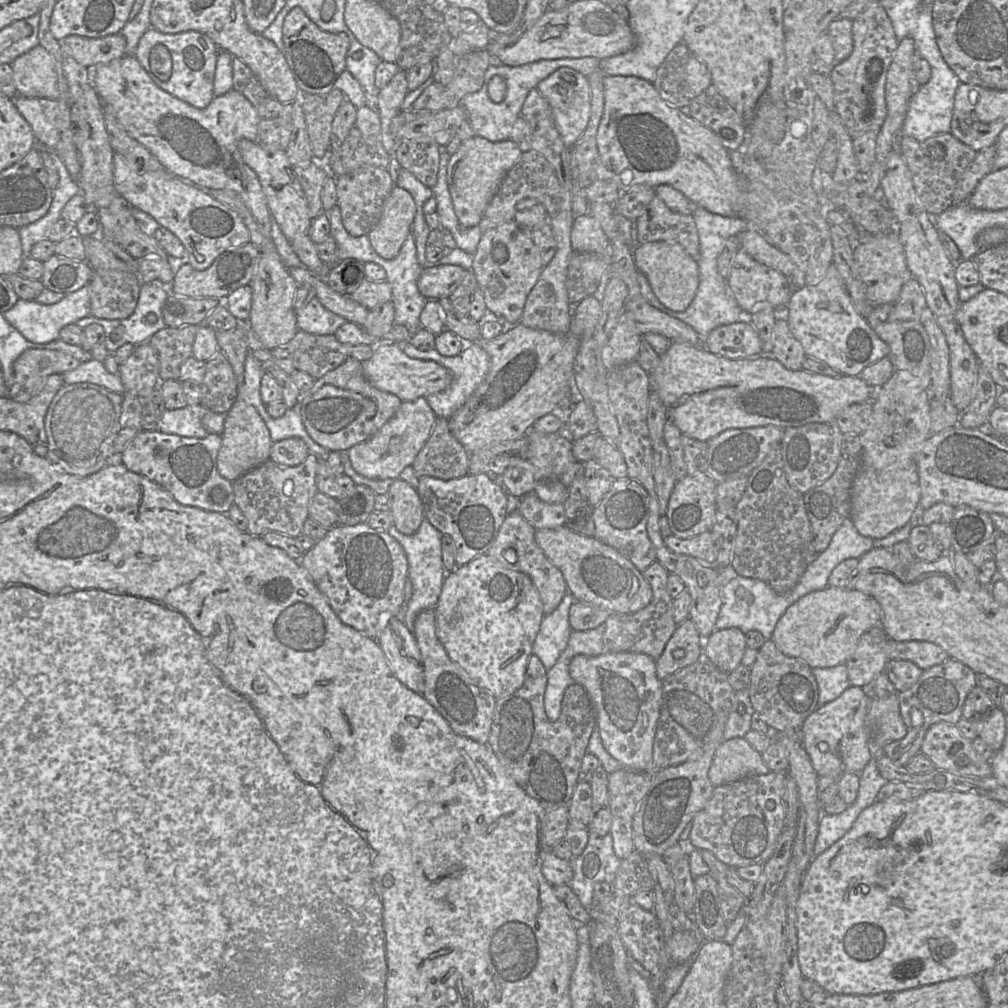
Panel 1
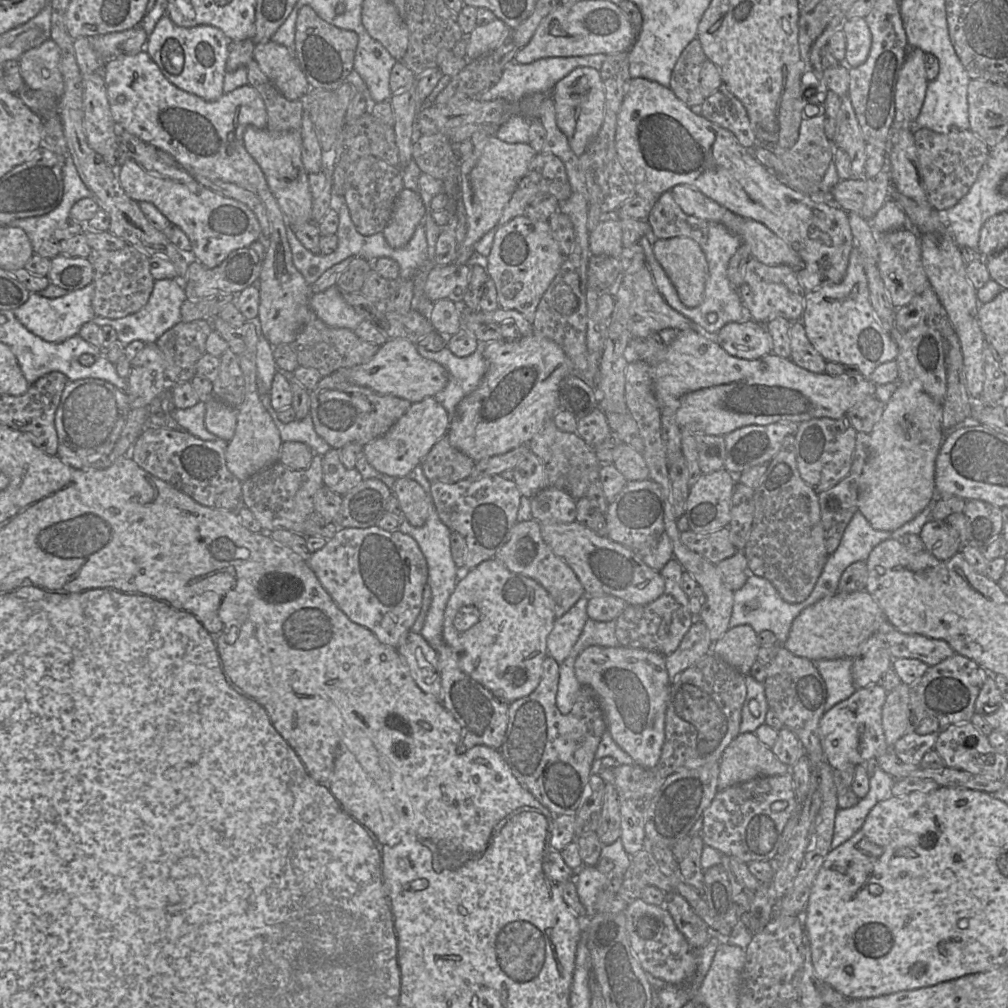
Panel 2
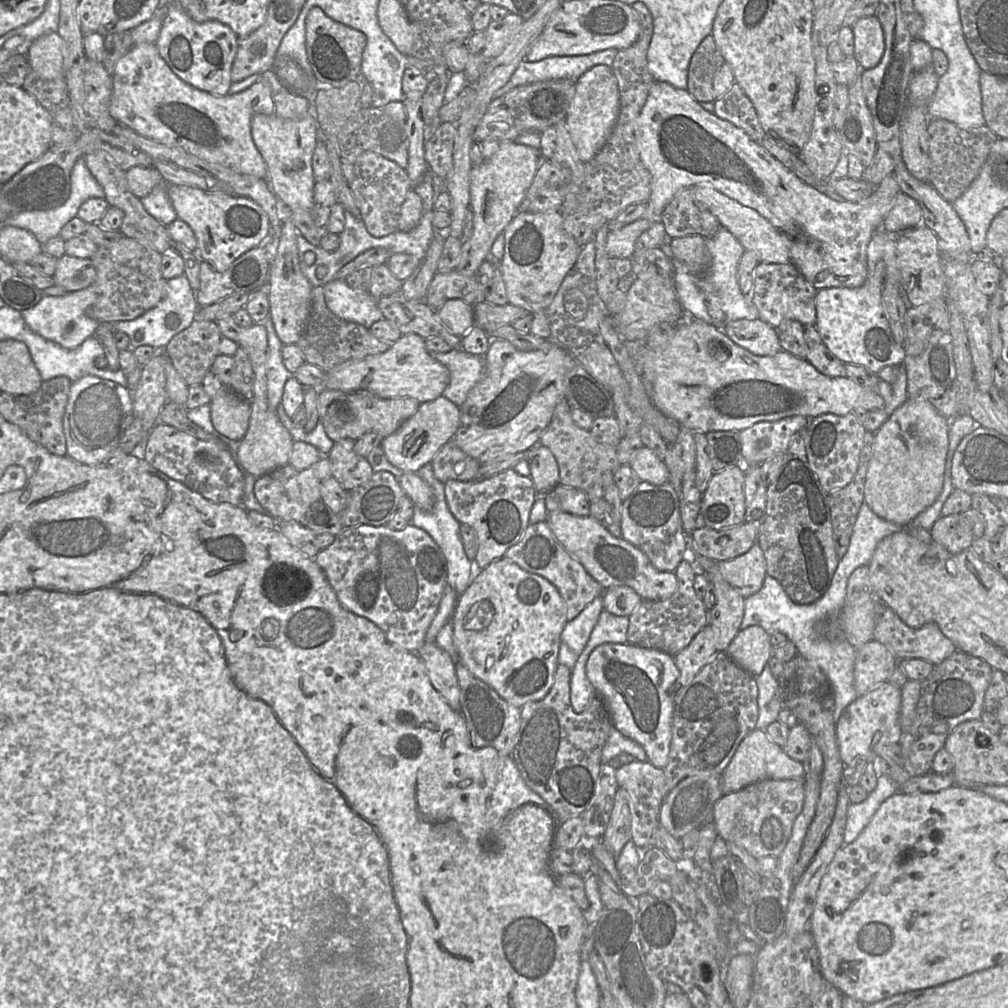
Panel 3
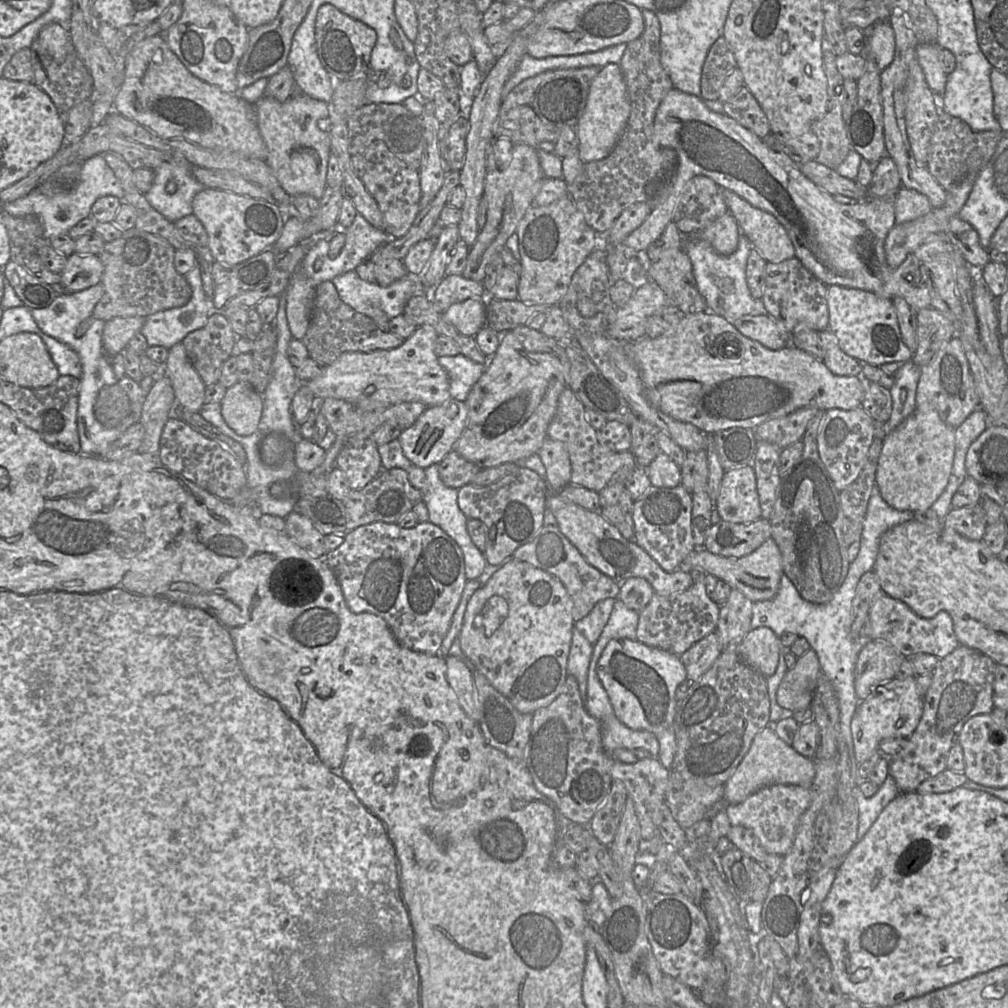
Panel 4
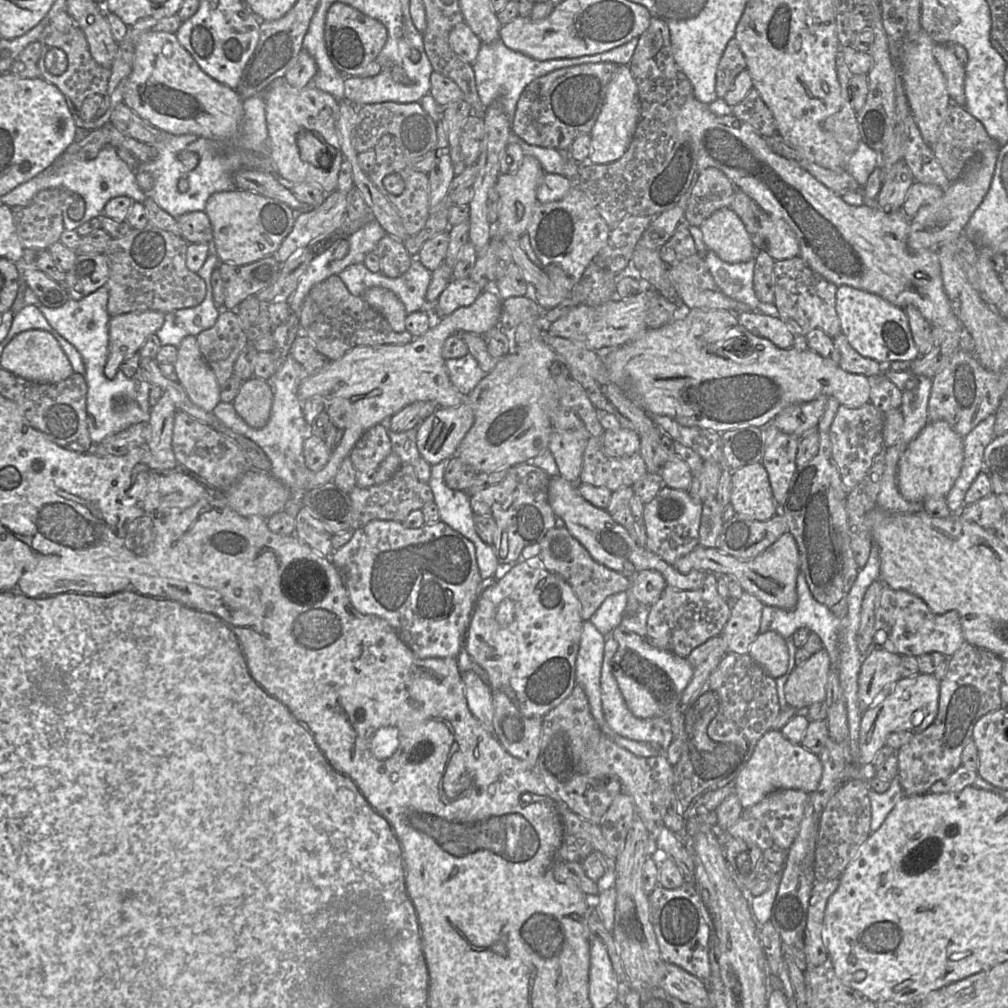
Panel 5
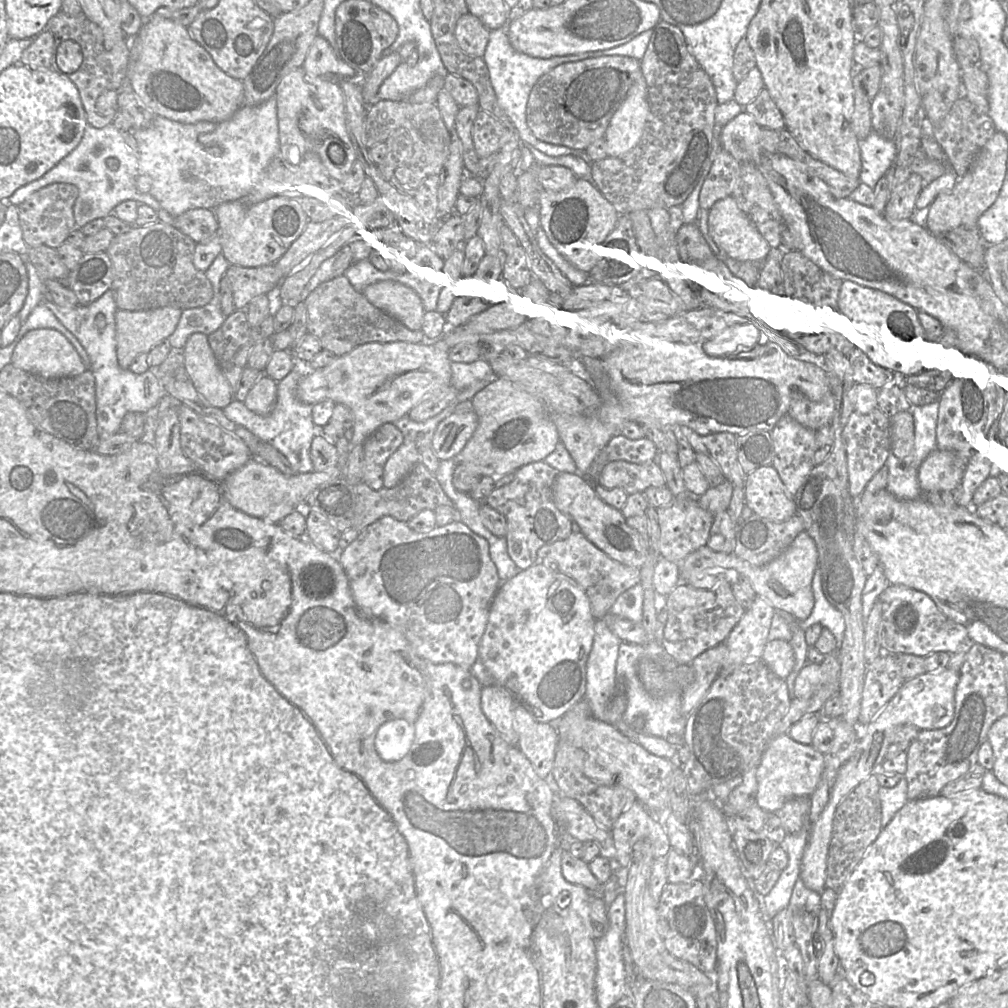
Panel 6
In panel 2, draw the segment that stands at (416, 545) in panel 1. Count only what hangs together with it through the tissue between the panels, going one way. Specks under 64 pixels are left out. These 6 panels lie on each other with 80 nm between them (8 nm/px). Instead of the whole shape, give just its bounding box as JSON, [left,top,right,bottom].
[398,504,459,648]

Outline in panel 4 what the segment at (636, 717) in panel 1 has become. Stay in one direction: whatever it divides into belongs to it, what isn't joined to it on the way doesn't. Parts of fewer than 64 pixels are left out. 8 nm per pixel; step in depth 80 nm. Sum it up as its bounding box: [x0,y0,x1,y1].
[597,639,687,768]

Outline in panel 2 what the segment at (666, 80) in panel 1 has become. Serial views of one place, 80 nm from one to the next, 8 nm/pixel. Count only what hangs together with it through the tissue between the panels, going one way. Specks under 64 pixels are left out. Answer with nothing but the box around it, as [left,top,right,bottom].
[669,39,707,106]

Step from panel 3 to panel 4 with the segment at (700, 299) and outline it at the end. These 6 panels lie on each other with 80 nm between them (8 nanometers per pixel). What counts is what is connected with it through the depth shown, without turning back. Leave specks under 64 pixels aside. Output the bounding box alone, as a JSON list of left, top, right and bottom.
[683,235,767,323]

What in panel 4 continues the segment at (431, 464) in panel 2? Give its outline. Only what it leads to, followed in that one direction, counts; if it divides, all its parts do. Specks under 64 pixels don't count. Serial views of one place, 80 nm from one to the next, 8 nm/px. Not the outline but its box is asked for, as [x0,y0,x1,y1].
[439,449,481,489]

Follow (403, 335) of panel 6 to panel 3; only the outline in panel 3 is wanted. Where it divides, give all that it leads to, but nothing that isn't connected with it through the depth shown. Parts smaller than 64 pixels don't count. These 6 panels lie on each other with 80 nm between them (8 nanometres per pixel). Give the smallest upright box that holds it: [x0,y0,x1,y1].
[296,286,391,373]

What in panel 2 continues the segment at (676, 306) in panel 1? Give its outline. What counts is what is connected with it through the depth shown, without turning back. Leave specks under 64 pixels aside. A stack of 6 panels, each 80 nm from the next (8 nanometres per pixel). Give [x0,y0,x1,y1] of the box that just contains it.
[651,237,708,308]

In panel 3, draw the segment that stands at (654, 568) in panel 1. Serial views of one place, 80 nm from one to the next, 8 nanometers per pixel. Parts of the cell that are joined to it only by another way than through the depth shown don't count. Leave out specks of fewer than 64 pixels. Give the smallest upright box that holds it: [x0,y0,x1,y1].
[628,560,709,656]

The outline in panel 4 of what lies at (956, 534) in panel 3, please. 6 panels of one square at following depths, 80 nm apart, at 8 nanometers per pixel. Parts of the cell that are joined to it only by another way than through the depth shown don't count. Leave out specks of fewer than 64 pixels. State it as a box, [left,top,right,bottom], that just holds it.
[944,503,987,540]

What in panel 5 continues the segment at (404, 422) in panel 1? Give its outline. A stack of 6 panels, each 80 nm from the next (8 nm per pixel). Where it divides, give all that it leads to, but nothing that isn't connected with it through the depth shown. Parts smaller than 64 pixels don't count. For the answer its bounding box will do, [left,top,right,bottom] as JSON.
[417,402,474,465]

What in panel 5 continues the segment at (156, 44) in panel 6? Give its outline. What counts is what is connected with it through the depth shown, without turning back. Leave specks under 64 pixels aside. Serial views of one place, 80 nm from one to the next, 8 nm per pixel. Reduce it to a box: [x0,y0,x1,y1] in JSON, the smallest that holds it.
[122,32,243,142]

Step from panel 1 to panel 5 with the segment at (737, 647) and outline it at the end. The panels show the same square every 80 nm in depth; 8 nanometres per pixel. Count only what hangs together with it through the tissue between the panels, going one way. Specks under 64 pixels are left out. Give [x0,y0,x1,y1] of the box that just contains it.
[748,632,788,678]

